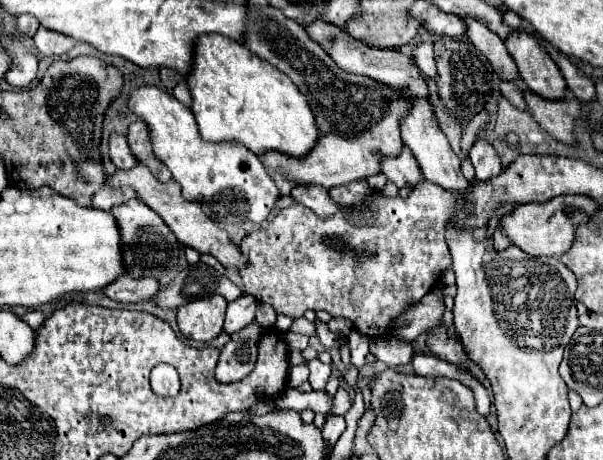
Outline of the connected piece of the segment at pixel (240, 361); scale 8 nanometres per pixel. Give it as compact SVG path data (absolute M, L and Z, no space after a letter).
M228 341L220 351L220 359L216 365L216 379L220 383L240 381L254 369L256 363L256 341Z

